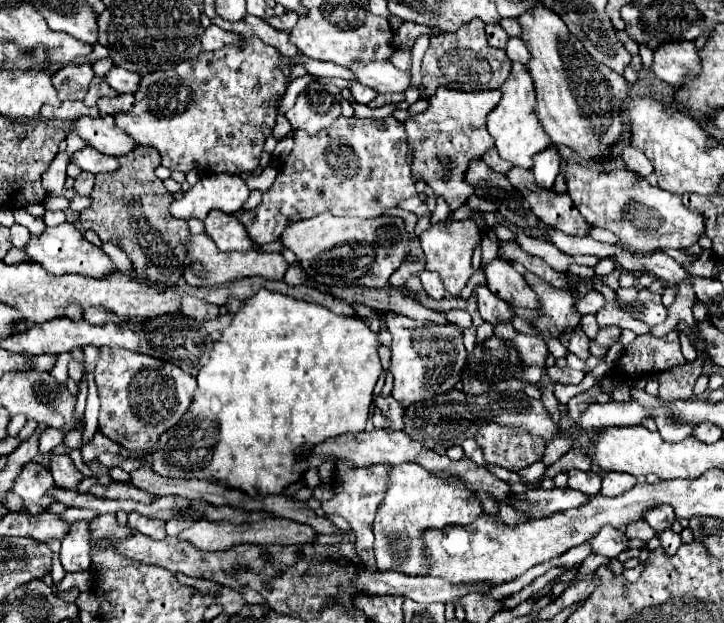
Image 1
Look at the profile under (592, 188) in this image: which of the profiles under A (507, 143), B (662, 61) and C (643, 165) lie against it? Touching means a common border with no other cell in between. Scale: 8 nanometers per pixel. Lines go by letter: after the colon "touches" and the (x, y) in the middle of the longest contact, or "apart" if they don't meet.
A: apart
B: apart
C: touches (636, 173)

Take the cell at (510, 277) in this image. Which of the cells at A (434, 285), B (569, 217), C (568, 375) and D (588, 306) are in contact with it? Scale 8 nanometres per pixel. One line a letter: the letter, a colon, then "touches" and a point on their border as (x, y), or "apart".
A: apart
B: apart
C: apart
D: apart

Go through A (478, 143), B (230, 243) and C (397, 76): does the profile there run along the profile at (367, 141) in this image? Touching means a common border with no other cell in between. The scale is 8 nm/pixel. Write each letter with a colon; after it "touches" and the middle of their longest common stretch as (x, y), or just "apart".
A: touches (405, 132)
B: touches (247, 231)
C: apart

